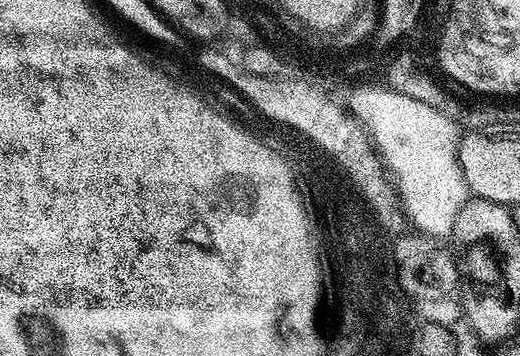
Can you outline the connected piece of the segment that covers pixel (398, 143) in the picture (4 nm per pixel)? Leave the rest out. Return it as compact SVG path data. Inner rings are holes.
M358 87L349 94L349 112L364 122L375 149L396 182L409 224L427 238L449 238L454 232L456 215L468 200L458 158L459 124L441 114L438 107L410 98L404 91L393 93L390 89L372 88Z

